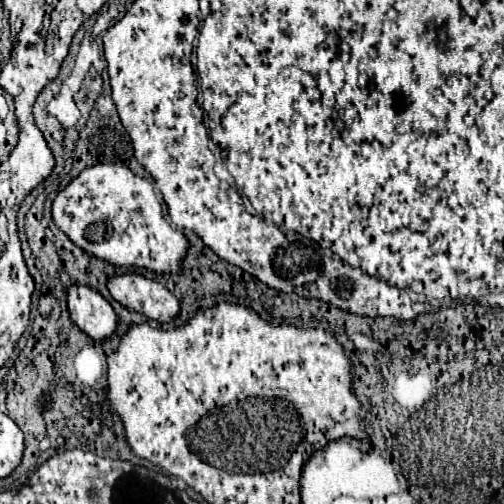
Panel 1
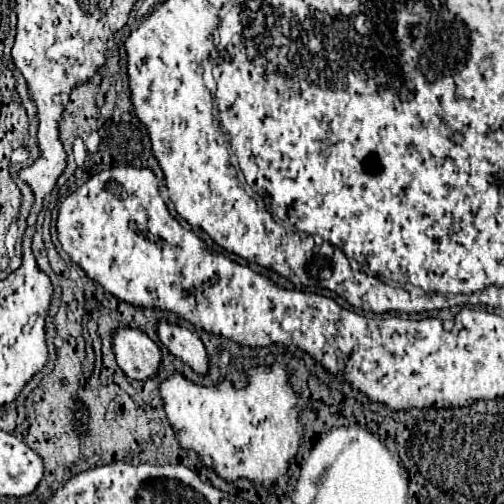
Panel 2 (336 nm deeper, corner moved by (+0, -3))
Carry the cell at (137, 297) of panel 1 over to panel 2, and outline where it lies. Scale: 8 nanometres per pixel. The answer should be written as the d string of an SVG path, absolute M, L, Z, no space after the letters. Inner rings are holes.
M158 321L156 323L156 335L158 335L160 343L164 347L168 347L168 351L174 357L182 359L196 373L208 371L206 349L202 345L202 339L194 331L182 327L182 325L174 325L170 321Z

